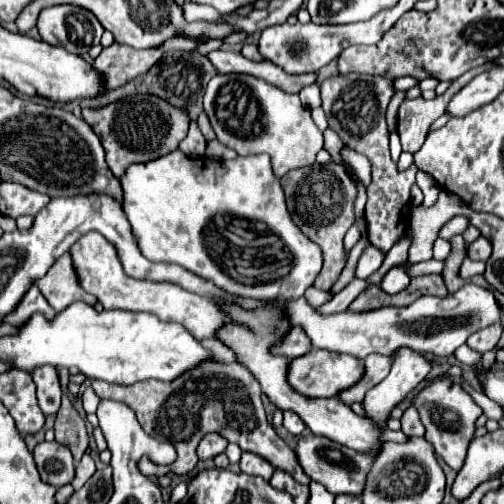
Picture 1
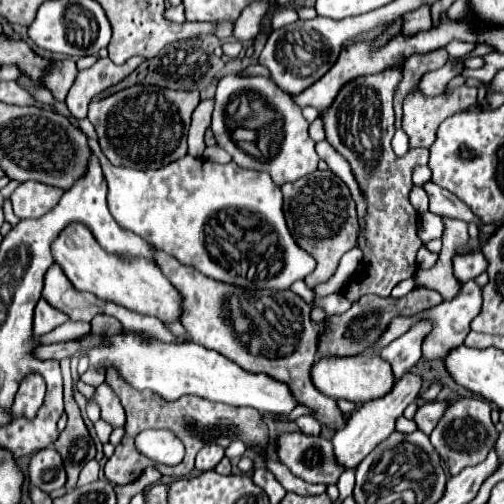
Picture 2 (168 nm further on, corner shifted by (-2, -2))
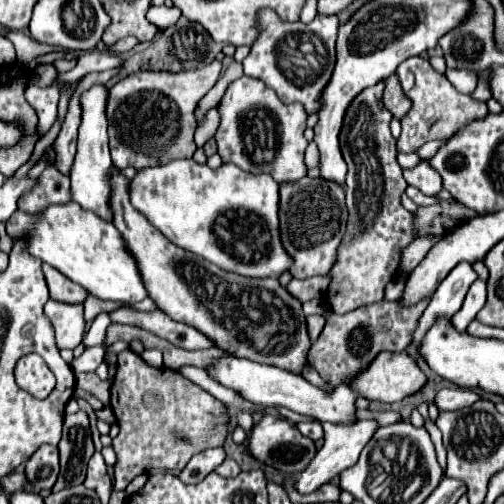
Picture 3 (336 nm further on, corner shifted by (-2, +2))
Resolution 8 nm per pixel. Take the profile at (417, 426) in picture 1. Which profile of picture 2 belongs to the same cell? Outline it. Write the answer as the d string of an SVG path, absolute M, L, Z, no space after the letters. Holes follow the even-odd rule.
M427 402L427 404L423 404L415 414L415 422L417 422L419 430L423 430L425 434L431 434L431 430L437 426L437 422L443 416L445 410L447 410L447 402Z

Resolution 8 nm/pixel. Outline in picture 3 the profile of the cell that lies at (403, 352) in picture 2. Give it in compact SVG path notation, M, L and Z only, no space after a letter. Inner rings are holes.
M461 262L457 264L447 278L437 286L429 306L425 308L425 312L419 318L417 328L413 330L413 340L409 344L409 348L405 350L409 356L415 356L419 352L419 346L423 342L423 336L427 334L427 330L439 320L439 318L451 318L463 304L463 298L469 290L469 286L477 280L477 274L473 270L473 266L469 262Z

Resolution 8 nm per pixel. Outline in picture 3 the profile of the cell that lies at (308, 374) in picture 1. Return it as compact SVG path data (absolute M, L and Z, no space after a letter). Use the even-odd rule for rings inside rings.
M379 352L367 368L363 368L349 380L349 388L355 390L359 396L379 402L399 402L405 396L417 392L423 384L425 374L415 364L415 358L407 356L407 352Z

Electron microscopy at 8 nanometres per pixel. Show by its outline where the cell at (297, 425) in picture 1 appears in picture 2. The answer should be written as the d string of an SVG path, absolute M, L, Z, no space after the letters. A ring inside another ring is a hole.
M301 416L301 418L297 418L295 422L297 422L297 426L299 426L299 430L301 430L303 434L319 436L319 432L321 432L321 424L319 424L315 418L311 418L311 416Z

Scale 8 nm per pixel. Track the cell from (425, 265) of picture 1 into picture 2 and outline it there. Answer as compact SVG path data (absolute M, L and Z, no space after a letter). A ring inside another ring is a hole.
M331 294L325 298L315 298L313 306L319 306L325 310L327 316L333 316L333 314L343 314L351 306L351 302L343 294Z

